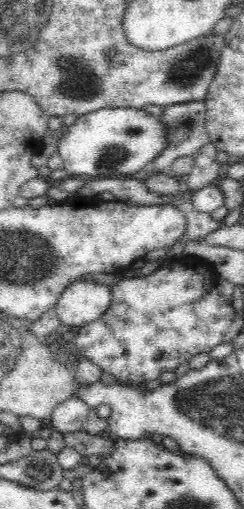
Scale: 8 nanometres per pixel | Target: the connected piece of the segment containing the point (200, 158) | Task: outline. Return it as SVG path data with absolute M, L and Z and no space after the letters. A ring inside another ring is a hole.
M211 143L205 144L197 152L194 152L192 154L193 168L183 180L183 186L196 191L217 182L220 165L215 159L217 152L218 150Z

